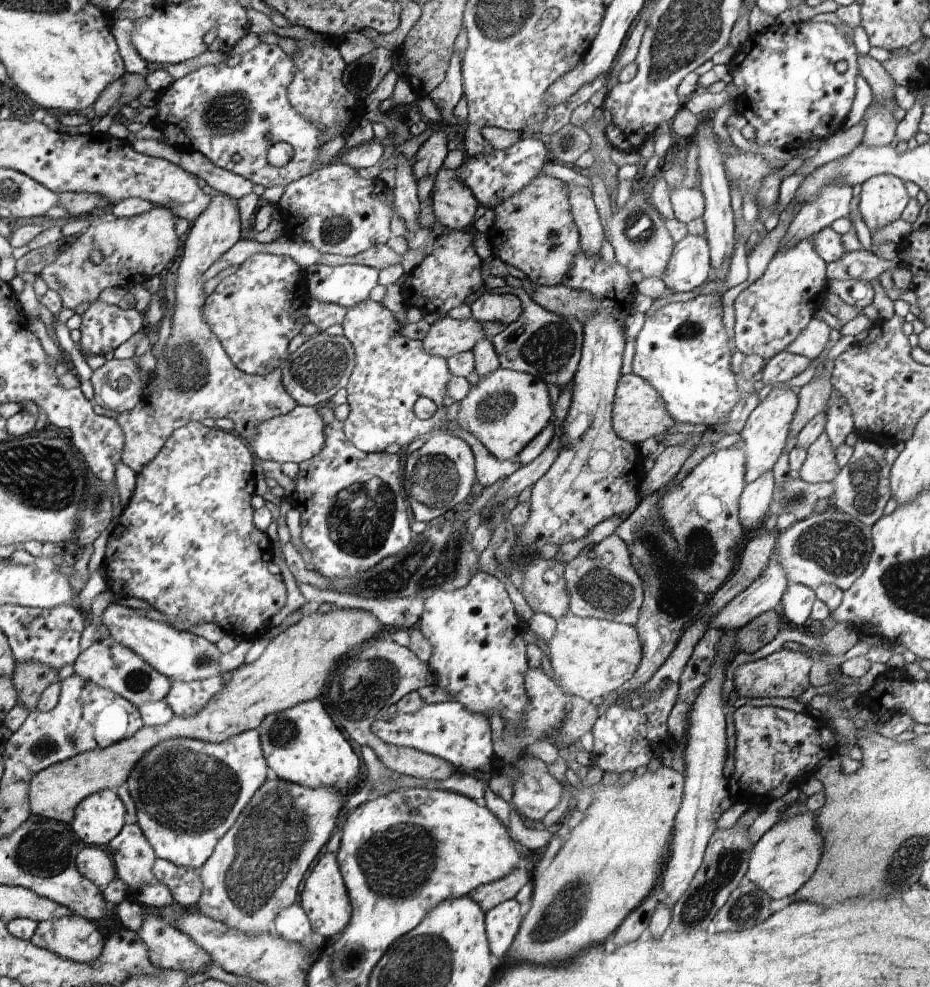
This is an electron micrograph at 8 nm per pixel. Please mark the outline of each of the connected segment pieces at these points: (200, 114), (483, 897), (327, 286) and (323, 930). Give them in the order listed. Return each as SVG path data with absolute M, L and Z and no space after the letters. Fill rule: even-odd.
M260 43L250 52L243 54L242 60L234 68L225 63L207 65L188 74L181 80L158 93L156 107L158 114L152 121L163 135L163 142L182 151L200 152L210 163L261 184L266 189L273 186L288 186L304 175L312 173L312 164L320 153L318 136L320 132L312 127L298 112L291 107L287 89L294 79L295 65L291 56L287 56L278 45ZM276 142L288 142L294 150L294 156L288 164L274 168L268 164L268 148Z
M532 868L515 869L510 875L504 876L496 883L480 886L470 896L483 909L483 912L492 911L492 908L515 899L520 890L532 880Z
M346 264L345 266L312 266L307 269L305 280L308 280L308 292L313 301L338 304L347 310L368 299L368 294L374 286L378 285L378 270L358 264Z
M326 852L313 866L312 872L304 882L300 903L304 913L308 916L312 929L326 941L326 944L331 936L342 933L350 923L352 913L350 894L347 892L346 882L343 880L336 854Z

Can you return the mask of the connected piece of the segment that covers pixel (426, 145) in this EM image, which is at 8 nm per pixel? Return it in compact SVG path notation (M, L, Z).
M434 132L421 146L416 154L413 166L415 178L419 180L425 175L438 172L449 152L449 140L445 132Z

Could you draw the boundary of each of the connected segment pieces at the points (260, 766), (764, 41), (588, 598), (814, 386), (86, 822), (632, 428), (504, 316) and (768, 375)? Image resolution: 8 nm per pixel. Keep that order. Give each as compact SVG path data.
M258 729L217 744L182 737L163 741L137 763L127 781L137 809L137 826L145 834L158 859L200 870L211 859L218 840L232 828L246 804L262 788L267 780L268 768Z
M806 21L797 26L782 26L778 22L758 34L752 34L737 49L727 66L740 94L736 112L746 117L756 130L754 141L759 145L796 146L814 136L827 140L843 128L856 95L859 70L857 50L852 39L829 23Z
M613 534L590 548L595 551L596 558L588 558L586 549L565 566L563 576L569 597L569 613L635 625L642 606L644 586L633 567L627 544Z
M824 371L820 376L813 378L806 386L798 388L799 404L797 405L794 419L790 424L790 433L787 437L786 447L783 452L789 454L797 442L798 434L802 428L819 413L826 411L833 387L831 384L829 373Z
M115 790L88 796L78 808L71 828L87 846L106 848L125 826L126 808Z
M631 373L619 381L614 403L614 430L620 439L631 444L640 444L648 438L664 434L674 424L675 418L668 413L666 401L660 397L648 380Z
M485 292L472 304L472 319L482 322L500 322L510 325L520 319L524 312L523 304L512 294L490 294Z
M781 351L766 362L761 371L763 378L758 384L759 388L786 382L806 370L811 362L803 355Z

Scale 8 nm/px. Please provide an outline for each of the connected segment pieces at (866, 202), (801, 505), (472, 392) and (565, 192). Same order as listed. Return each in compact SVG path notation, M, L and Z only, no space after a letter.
M875 175L862 186L859 210L871 233L901 219L910 198L905 182L893 175Z
M789 479L783 486L776 487L773 493L772 503L769 507L770 514L791 514L796 521L811 517L814 507L819 500L830 498L833 487L830 483L808 483L804 480Z
M502 369L480 375L460 401L456 423L476 437L498 461L514 460L550 423L552 408L546 384L527 373Z
M543 170L520 193L494 208L496 223L489 235L499 263L520 270L537 285L561 285L582 248L578 222L571 212L570 186Z

